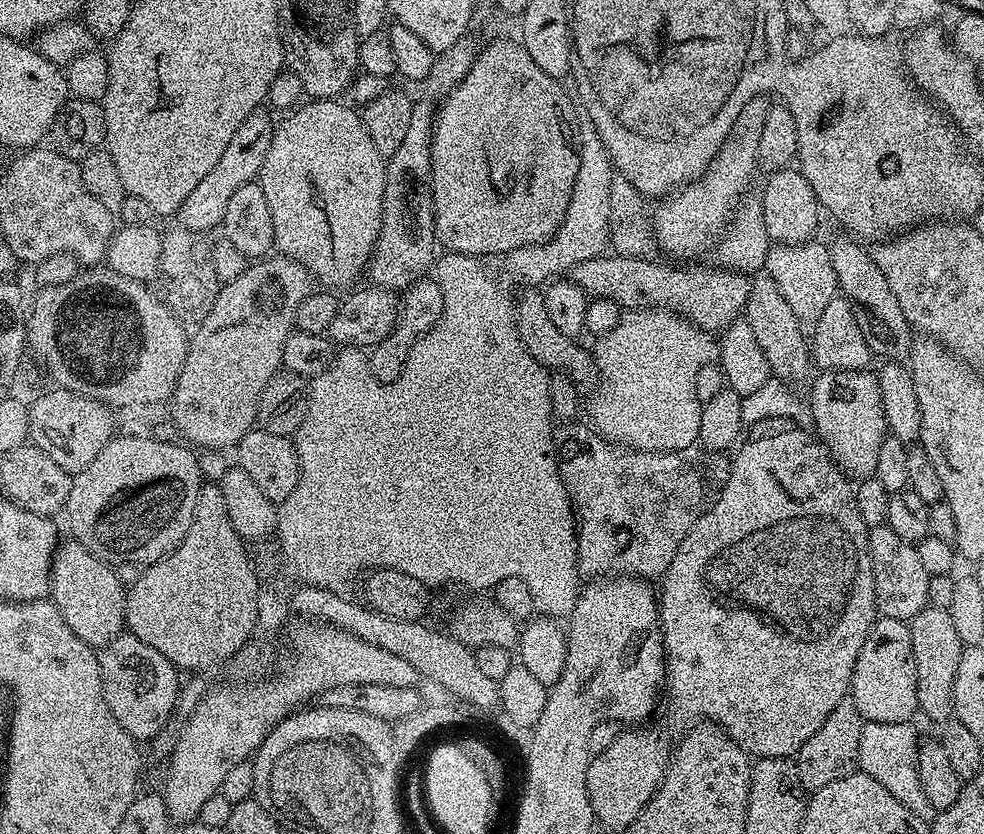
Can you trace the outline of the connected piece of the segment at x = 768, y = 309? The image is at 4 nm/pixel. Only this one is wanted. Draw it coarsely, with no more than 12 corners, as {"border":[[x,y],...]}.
{"border":[[766,271],[750,281],[743,319],[772,376],[800,384],[805,329]]}

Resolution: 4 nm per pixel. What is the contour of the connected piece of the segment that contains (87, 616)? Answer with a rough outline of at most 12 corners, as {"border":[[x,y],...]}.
{"border":[[61,543],[50,596],[70,630],[103,646],[125,627],[117,569]]}

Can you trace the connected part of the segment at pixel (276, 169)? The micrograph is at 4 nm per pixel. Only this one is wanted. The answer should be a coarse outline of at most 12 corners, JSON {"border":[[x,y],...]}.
{"border":[[347,103],[297,107],[258,182],[275,247],[352,284],[385,157]]}

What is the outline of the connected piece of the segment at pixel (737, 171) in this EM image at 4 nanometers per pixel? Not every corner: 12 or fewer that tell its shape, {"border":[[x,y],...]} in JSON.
{"border":[[742,106],[698,179],[655,210],[672,256],[709,251],[752,175],[770,107]]}

